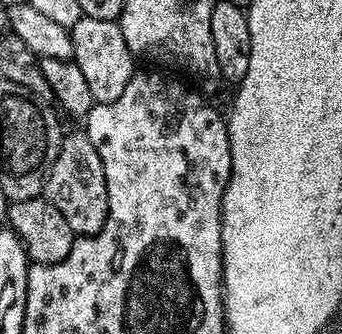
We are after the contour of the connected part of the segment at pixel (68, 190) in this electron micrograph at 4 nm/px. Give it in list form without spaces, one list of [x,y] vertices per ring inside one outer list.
[[[77,128],[74,134],[66,133],[61,147],[45,177],[44,197],[59,210],[60,215],[71,224],[77,236],[97,234],[103,228],[111,209],[107,200],[107,176],[103,176],[103,160],[95,152],[84,129]]]

